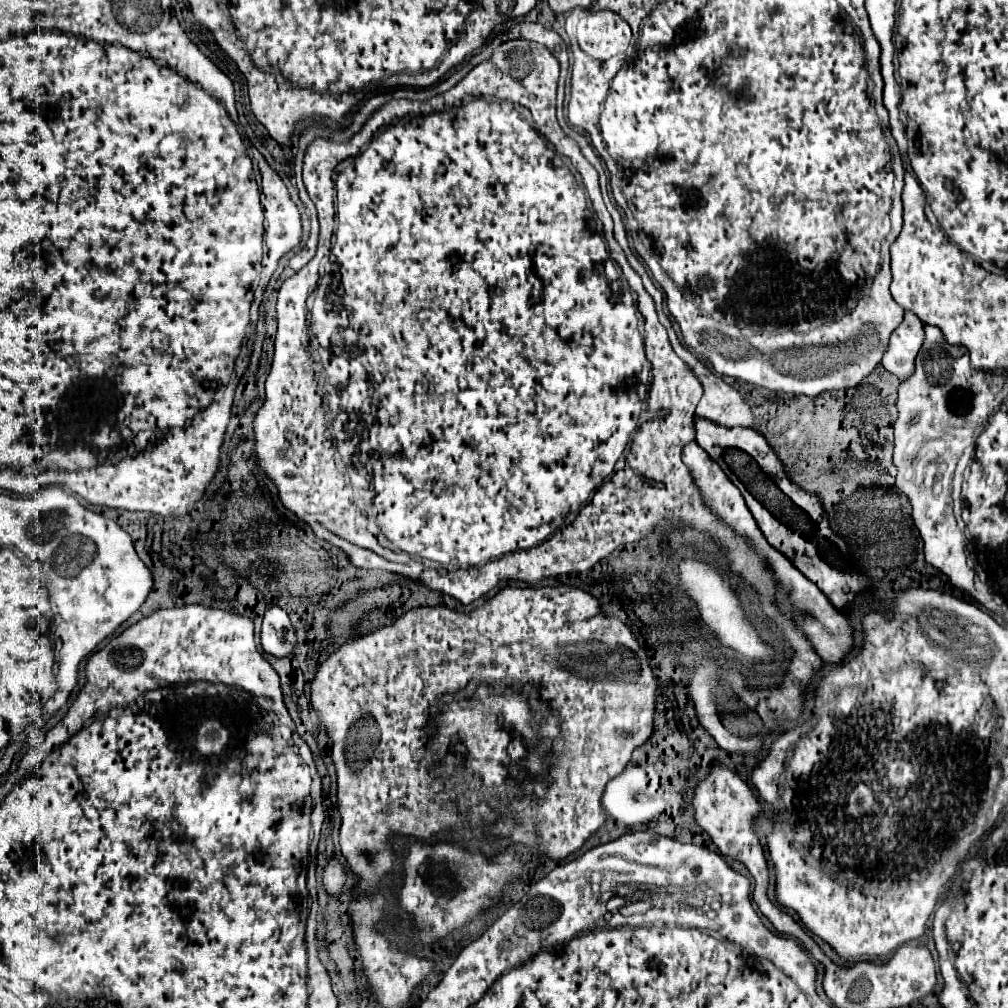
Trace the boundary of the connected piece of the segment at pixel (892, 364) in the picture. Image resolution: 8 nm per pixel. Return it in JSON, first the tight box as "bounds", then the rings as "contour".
{"bounds":[882,311,924,381],"contour":[[[906,311],[902,325],[890,337],[890,347],[882,359],[884,369],[896,375],[900,381],[904,381],[914,371],[914,359],[922,343],[924,343],[924,323],[914,313]]]}

